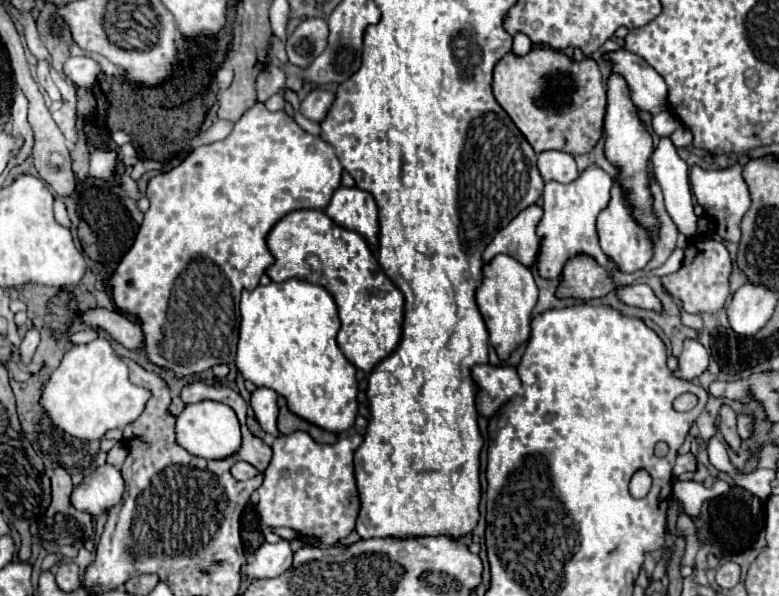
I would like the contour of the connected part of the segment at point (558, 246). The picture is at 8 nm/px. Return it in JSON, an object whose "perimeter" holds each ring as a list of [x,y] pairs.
{"perimeter":[[[591,164],[581,172],[577,180],[571,184],[547,182],[543,190],[543,218],[537,224],[537,234],[541,236],[541,252],[537,256],[537,268],[543,278],[555,278],[561,274],[565,262],[575,254],[589,254],[607,270],[613,270],[611,260],[603,254],[597,238],[595,220],[599,212],[609,204],[613,178],[609,182],[609,174],[601,170],[597,164]]]}

